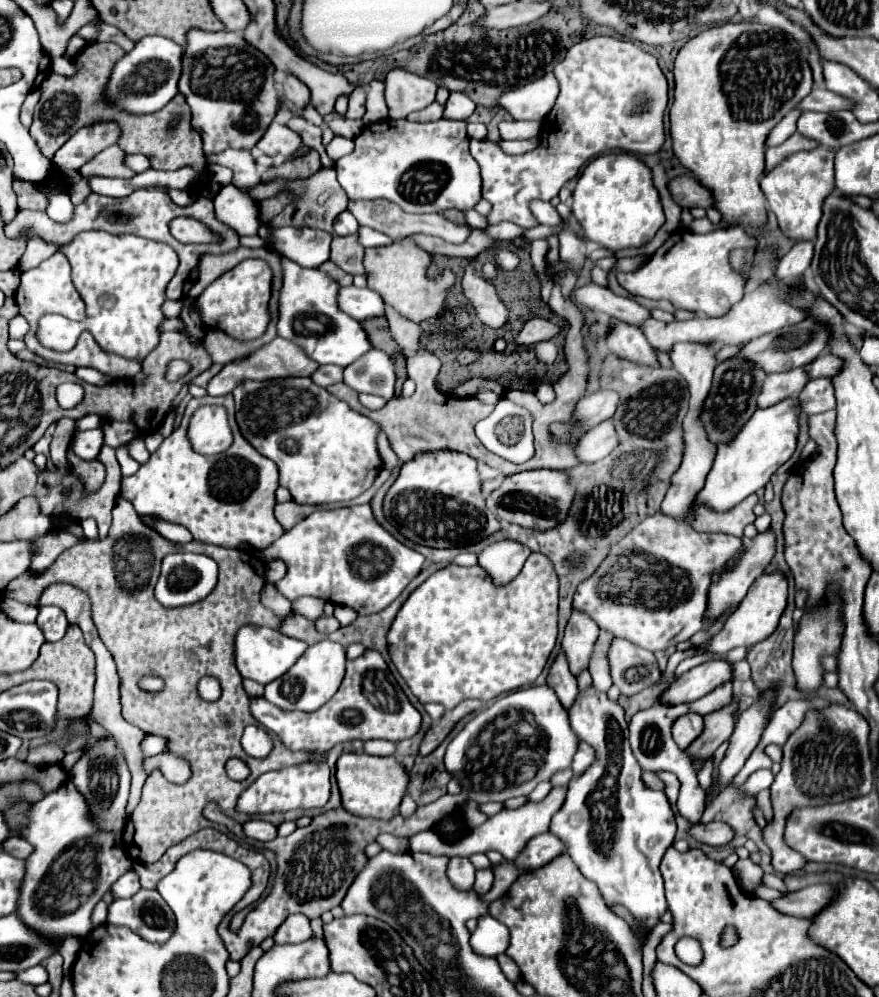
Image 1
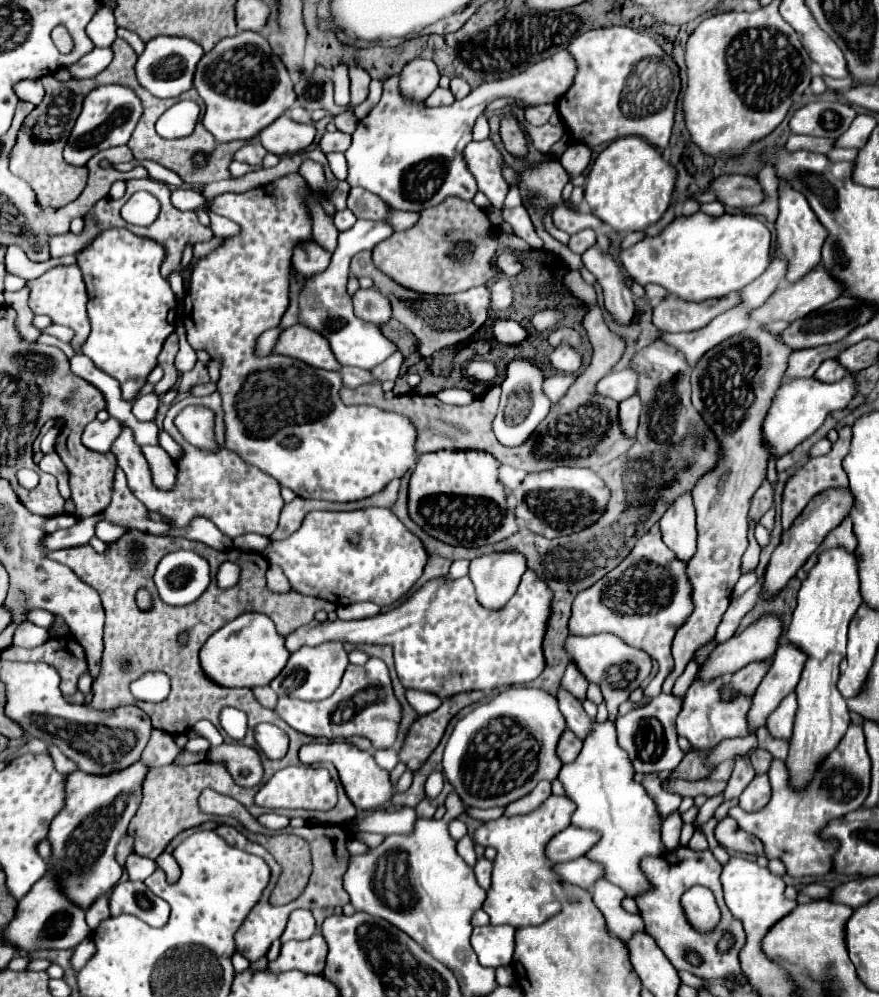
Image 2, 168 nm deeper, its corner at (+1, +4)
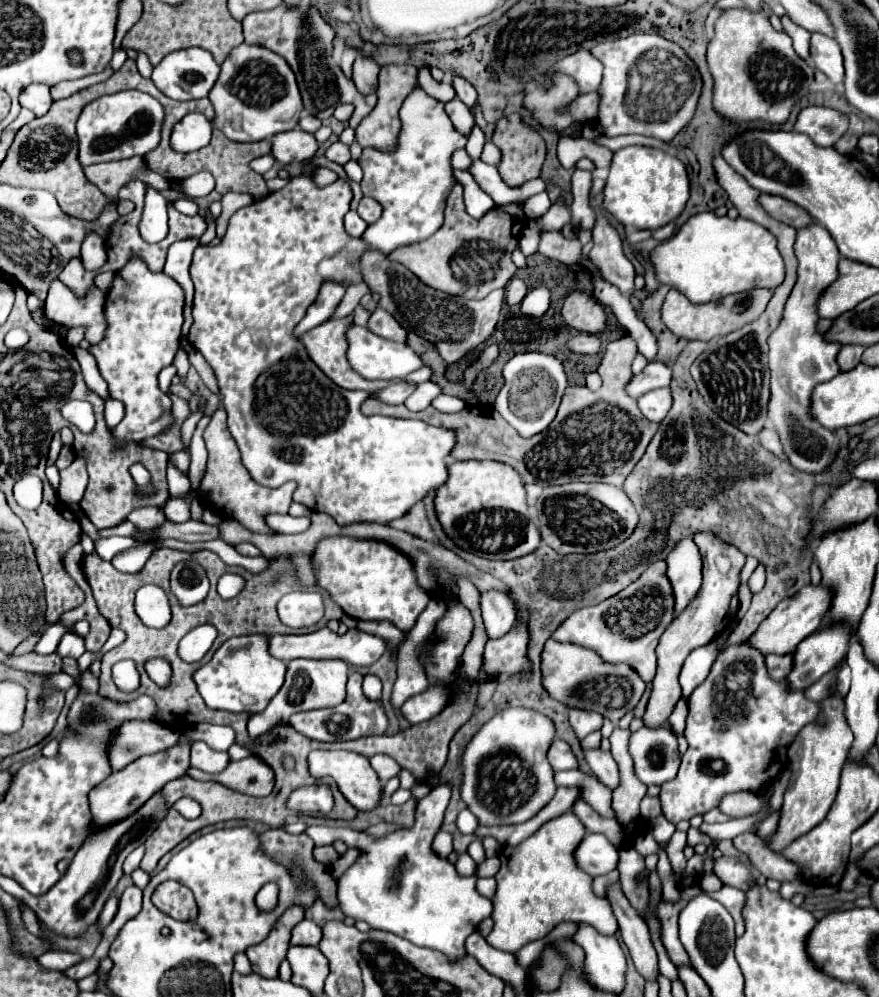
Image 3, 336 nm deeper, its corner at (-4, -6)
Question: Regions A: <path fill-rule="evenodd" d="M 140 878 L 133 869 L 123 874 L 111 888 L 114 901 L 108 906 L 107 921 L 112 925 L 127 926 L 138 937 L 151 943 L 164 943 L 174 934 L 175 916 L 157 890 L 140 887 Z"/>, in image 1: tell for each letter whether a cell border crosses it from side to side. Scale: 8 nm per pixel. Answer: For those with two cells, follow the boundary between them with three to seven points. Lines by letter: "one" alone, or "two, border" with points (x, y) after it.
A: two, border (141, 889), (138, 889), (128, 897), (114, 899)

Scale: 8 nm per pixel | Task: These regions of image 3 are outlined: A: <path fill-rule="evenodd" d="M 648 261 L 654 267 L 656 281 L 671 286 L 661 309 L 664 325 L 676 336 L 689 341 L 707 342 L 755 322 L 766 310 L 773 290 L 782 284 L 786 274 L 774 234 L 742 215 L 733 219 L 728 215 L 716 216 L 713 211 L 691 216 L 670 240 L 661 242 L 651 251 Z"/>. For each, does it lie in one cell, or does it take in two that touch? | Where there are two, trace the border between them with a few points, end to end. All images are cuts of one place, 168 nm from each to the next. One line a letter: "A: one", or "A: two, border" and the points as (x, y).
A: two, border (671, 288), (678, 288), (696, 303), (753, 287), (772, 290)

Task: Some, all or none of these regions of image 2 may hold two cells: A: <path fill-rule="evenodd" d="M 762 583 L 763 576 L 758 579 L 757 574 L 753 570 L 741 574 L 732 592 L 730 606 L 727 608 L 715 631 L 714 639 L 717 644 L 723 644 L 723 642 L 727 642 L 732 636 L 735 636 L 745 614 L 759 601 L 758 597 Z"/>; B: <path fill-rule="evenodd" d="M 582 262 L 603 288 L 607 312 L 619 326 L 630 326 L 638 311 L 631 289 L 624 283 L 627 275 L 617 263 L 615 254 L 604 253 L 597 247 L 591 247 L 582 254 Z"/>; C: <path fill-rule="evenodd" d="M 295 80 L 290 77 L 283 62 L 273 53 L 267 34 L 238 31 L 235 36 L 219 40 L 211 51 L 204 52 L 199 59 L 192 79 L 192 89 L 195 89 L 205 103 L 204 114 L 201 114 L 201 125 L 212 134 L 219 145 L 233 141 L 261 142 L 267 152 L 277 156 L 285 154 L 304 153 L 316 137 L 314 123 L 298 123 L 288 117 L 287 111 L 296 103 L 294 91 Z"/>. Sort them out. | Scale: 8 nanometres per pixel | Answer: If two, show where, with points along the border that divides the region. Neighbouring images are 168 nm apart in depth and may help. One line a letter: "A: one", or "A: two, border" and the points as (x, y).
A: two, border (757, 578), (738, 598), (732, 598)
B: one
C: two, border (286, 114), (279, 115), (269, 123), (258, 134), (257, 139)

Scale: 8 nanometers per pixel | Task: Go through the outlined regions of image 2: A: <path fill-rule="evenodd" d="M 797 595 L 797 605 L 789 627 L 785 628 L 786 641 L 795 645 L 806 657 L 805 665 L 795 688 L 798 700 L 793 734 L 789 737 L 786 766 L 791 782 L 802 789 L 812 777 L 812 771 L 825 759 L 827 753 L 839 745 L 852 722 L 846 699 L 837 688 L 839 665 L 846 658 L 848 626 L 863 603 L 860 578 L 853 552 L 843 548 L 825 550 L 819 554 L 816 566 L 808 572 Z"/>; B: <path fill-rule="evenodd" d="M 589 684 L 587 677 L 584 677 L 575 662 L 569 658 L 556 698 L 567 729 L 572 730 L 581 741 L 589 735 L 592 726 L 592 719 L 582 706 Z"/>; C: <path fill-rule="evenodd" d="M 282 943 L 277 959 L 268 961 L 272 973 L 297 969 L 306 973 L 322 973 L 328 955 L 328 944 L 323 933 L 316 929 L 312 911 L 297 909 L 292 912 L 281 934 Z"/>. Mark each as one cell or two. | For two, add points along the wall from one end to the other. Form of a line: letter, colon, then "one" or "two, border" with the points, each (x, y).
A: one
B: two, border (560, 685), (571, 694), (582, 702)
C: two, border (317, 930), (306, 939), (290, 939), (282, 943)

